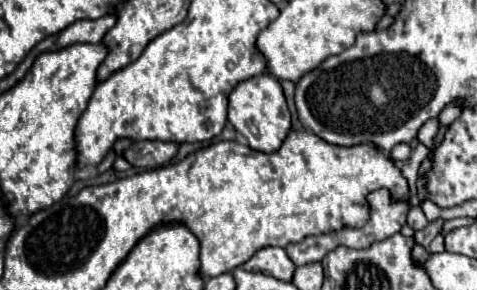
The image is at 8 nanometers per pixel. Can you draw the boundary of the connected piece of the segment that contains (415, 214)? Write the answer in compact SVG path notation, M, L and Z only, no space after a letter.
M411 207L411 209L409 209L409 215L407 215L407 225L411 225L415 231L425 229L427 219L425 219L425 215L423 215L421 207Z

